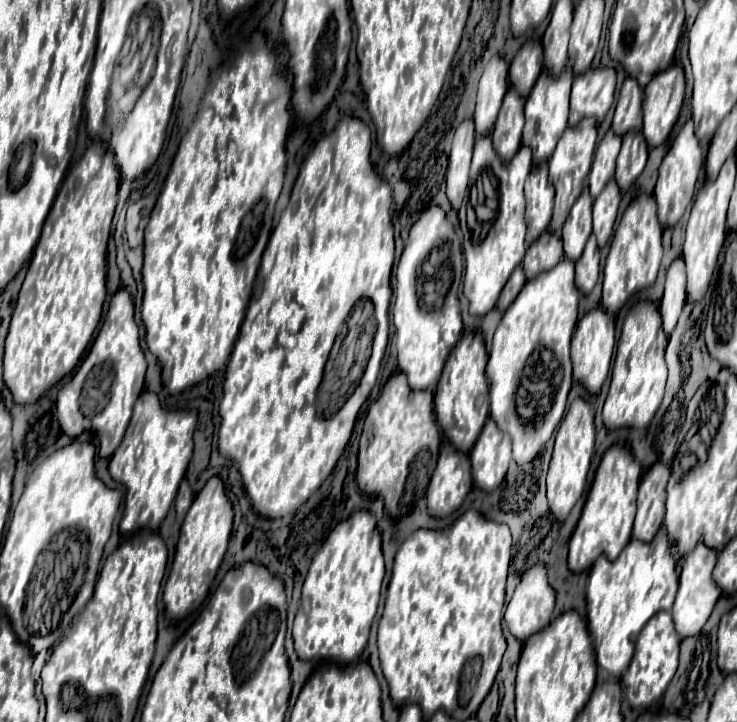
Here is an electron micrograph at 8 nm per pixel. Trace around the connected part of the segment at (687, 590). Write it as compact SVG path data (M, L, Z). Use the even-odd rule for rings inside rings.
M698 543L690 553L684 555L684 565L682 565L682 573L680 573L680 587L678 587L678 595L676 601L672 605L672 619L676 625L676 631L680 637L690 637L700 633L700 629L704 627L704 623L708 621L714 603L720 597L718 585L712 579L712 569L716 565L716 551L706 547L704 543Z

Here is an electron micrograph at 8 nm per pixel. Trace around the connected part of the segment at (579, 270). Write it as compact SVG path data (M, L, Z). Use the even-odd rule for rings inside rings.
M590 235L580 259L576 261L576 287L582 293L590 293L592 287L596 285L598 271L600 271L598 263L600 263L600 251L598 251L594 235Z

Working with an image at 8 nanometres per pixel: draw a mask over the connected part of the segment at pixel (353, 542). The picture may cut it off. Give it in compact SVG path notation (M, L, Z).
M366 509L354 511L338 523L310 561L302 587L300 609L294 619L294 645L300 659L336 659L350 663L360 657L368 643L370 625L376 617L384 558L376 515Z

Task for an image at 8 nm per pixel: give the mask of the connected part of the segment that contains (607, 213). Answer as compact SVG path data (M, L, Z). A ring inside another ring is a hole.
M610 179L610 183L606 183L606 187L602 189L602 195L594 199L594 235L600 247L606 245L612 237L618 205L620 205L620 189L616 181Z

